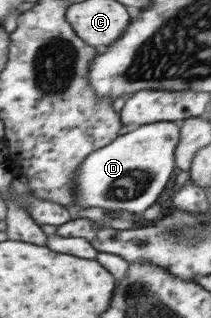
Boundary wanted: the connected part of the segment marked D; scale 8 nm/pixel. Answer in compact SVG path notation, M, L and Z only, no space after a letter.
M161 121L140 125L131 132L119 135L109 146L97 149L77 173L75 190L78 208L99 206L111 214L121 209L138 218L169 194L167 186L178 167L177 149L182 138L182 122Z

